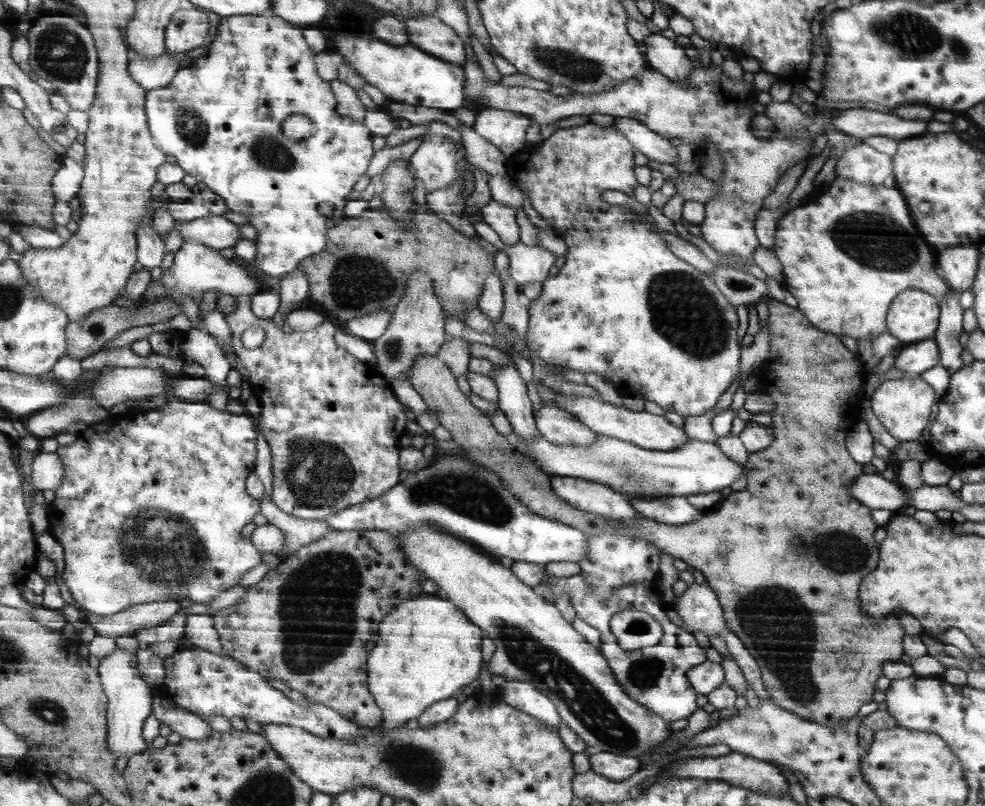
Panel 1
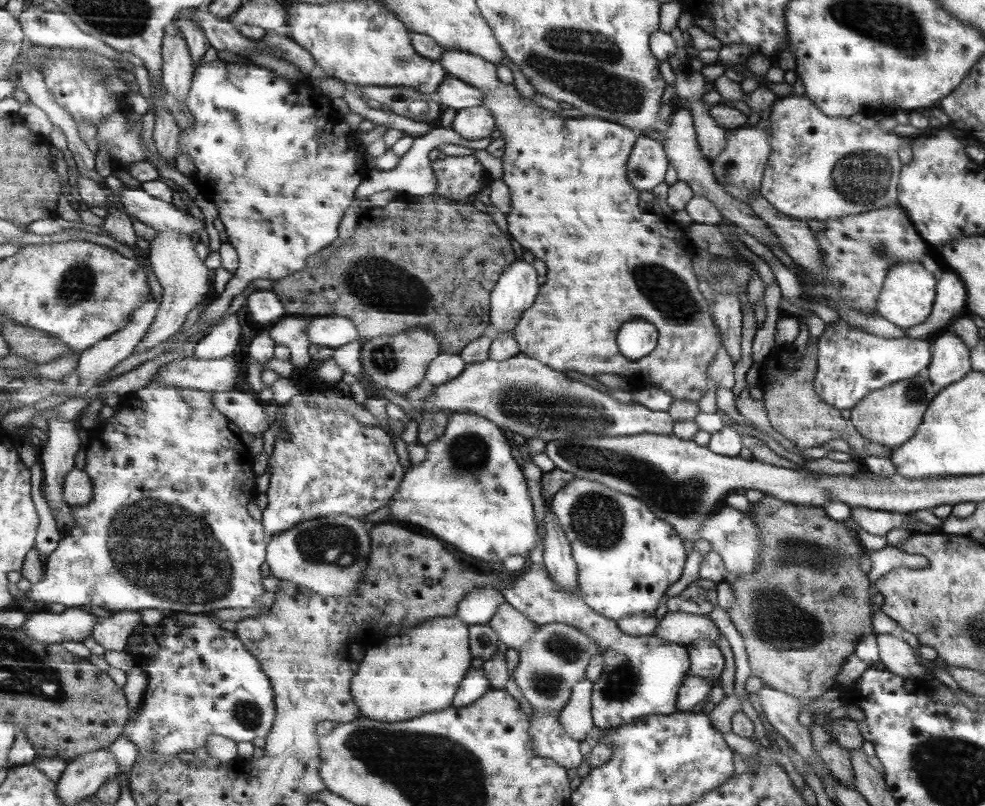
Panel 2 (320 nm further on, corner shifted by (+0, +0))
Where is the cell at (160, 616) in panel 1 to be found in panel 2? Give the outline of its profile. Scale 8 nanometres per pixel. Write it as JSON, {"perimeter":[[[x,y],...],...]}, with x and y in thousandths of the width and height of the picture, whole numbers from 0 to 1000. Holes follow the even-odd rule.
{"perimeter":[[[69,753],[61,762],[54,762],[47,756],[30,756],[23,785],[34,795],[44,800],[63,797],[82,797],[94,789],[96,774],[101,767],[86,759],[82,753]]]}

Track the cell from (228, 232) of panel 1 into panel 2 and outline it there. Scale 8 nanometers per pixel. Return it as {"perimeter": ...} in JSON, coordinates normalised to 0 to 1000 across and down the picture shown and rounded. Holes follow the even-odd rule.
{"perimeter":[[[127,231],[121,241],[125,244],[127,262],[133,264],[135,272],[151,279],[161,289],[168,287],[184,287],[185,289],[196,290],[199,287],[202,290],[208,283],[208,275],[202,275],[202,273],[198,273],[193,266],[182,261],[178,252],[166,251],[161,246],[153,243],[143,231],[135,233]]]}

